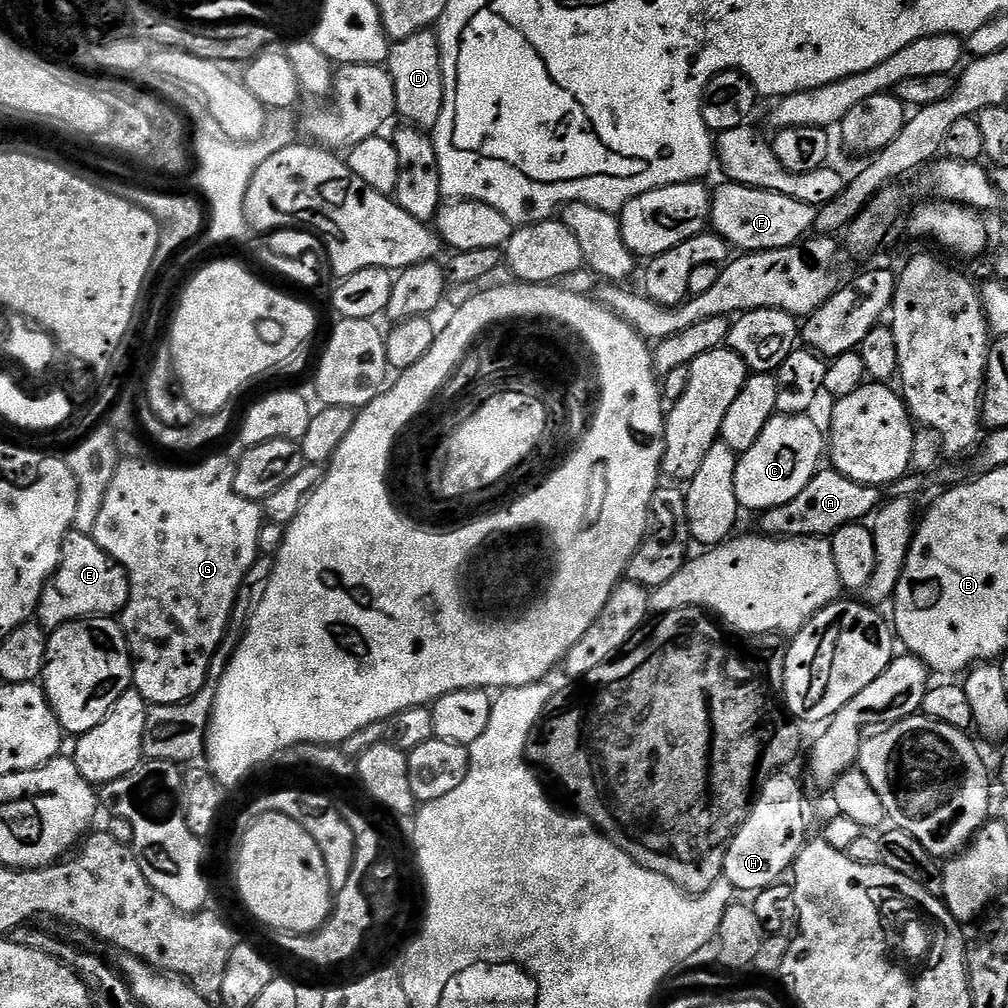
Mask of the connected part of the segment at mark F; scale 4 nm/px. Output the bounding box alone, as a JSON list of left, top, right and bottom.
[711,182,817,253]

